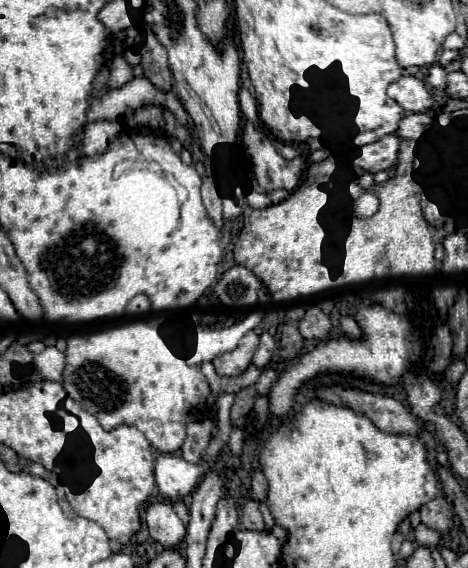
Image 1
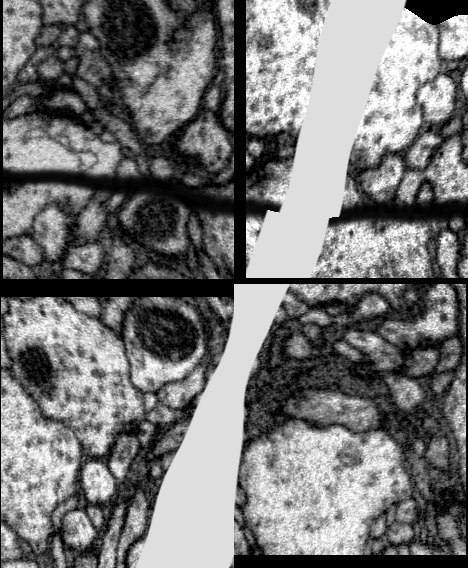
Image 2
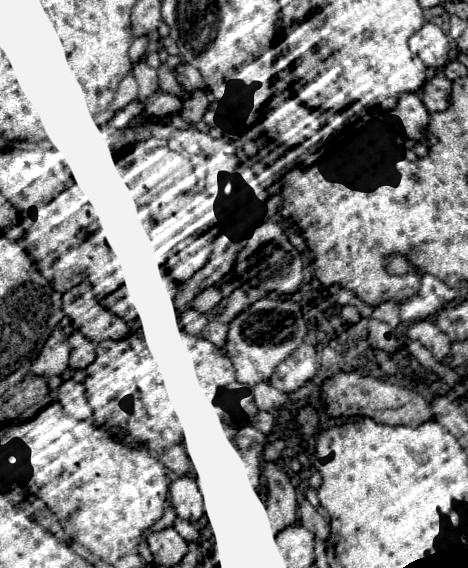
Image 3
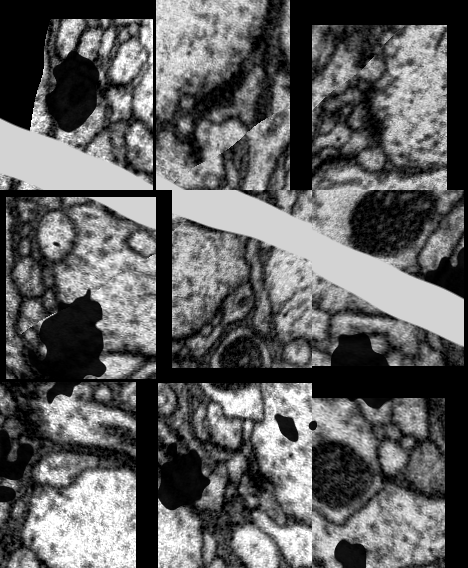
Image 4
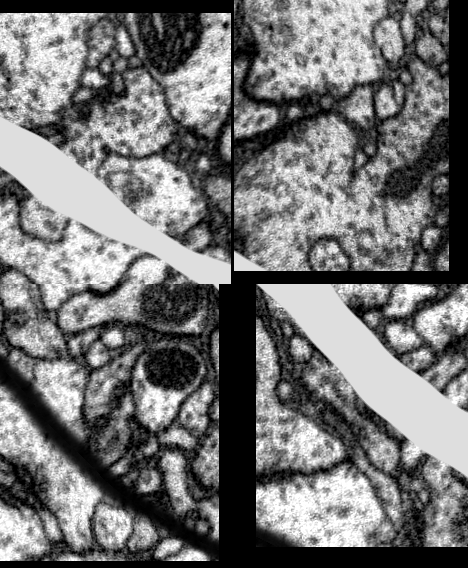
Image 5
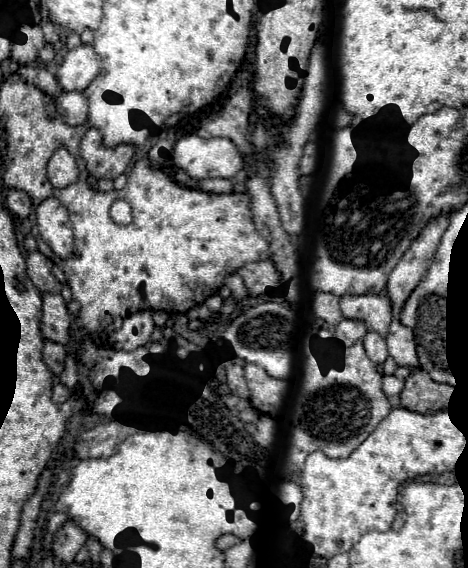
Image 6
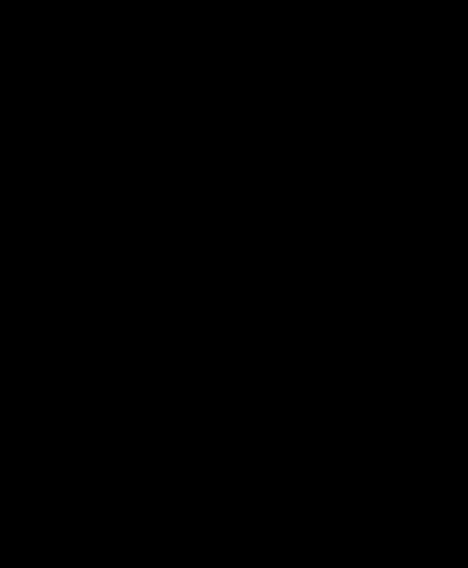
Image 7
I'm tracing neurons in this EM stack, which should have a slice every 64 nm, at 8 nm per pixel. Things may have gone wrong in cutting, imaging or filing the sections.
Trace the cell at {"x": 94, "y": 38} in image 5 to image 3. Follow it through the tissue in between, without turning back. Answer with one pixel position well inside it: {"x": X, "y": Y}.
{"x": 146, "y": 15}

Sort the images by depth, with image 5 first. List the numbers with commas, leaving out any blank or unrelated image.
5, 3, 2, 1, 4, 6

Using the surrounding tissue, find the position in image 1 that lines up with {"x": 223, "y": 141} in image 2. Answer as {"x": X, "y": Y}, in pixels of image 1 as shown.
{"x": 269, "y": 153}

